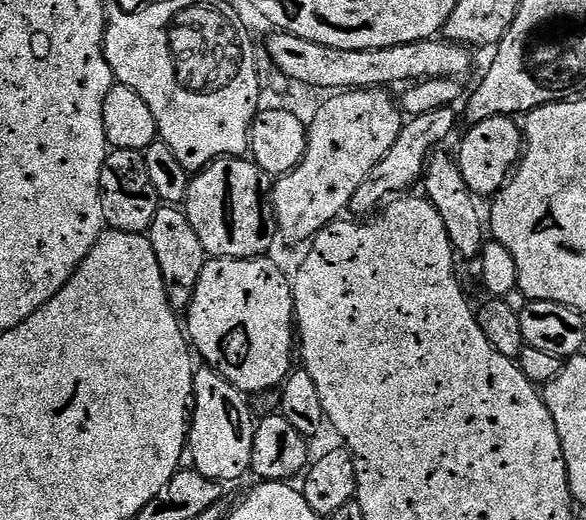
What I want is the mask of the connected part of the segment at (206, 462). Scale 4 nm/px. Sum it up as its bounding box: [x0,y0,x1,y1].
[188,365,256,485]

